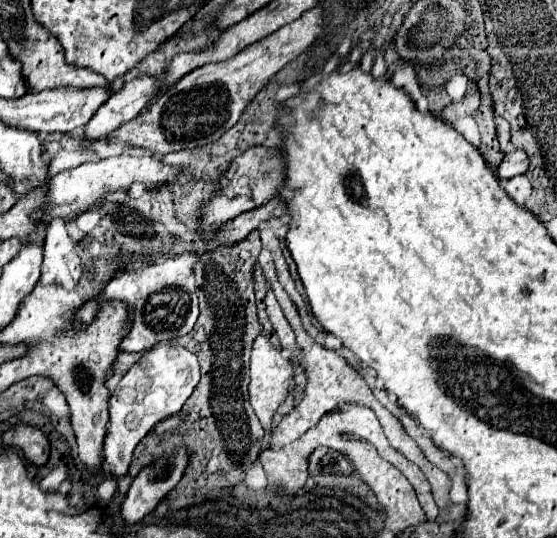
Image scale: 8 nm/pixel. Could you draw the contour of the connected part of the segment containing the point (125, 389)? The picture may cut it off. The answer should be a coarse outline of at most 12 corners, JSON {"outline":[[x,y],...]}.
{"outline":[[158,343],[110,397],[104,457],[126,475],[138,441],[178,413],[198,357]]}

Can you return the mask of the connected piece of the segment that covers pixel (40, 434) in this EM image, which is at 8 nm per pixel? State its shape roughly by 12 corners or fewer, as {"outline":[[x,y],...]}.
{"outline":[[20,423],[2,435],[34,465],[48,461],[50,443],[42,429]]}

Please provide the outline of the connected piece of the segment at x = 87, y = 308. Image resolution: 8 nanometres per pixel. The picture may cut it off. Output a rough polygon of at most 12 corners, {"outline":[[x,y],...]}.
{"outline":[[88,301],[78,315],[78,323],[90,323],[98,309],[96,301]]}

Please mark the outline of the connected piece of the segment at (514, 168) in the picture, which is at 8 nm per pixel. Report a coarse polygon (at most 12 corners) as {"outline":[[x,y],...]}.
{"outline":[[516,149],[498,165],[498,179],[528,171],[528,157]]}

